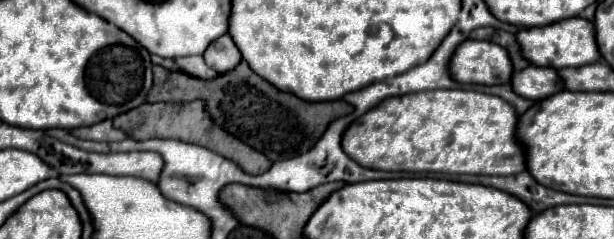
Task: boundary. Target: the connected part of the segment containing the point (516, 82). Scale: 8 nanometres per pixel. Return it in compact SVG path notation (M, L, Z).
M528 65L526 69L512 73L510 87L512 91L516 91L516 95L536 101L558 93L562 89L562 83L554 69Z

